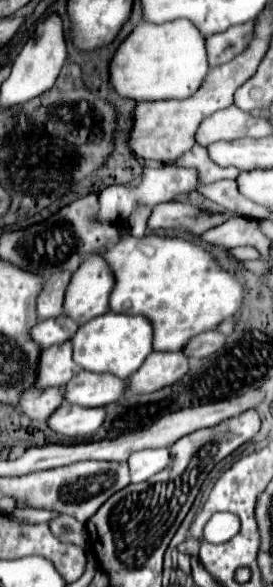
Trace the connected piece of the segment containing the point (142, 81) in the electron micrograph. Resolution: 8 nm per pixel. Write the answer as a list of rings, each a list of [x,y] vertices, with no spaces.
[[[187,19],[171,23],[139,23],[117,47],[109,63],[109,85],[117,95],[133,101],[185,99],[193,95],[209,73],[205,37]]]

